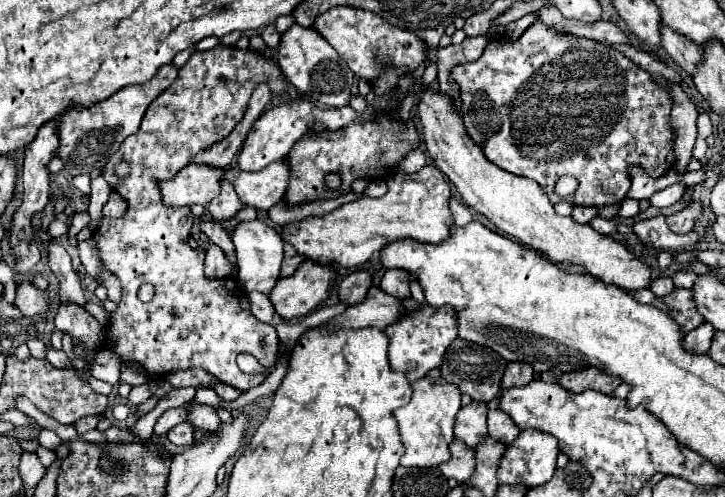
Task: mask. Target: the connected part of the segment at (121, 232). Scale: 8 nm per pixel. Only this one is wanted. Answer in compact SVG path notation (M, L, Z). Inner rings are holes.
M217 44L211 50L205 52L193 52L189 62L179 70L177 82L161 94L161 98L155 98L141 122L141 128L137 134L131 134L125 138L125 142L119 146L117 154L109 158L105 164L101 176L117 190L127 202L129 208L121 218L103 218L93 232L93 240L99 250L99 260L101 264L111 270L121 286L123 286L123 296L119 302L117 312L111 318L111 326L107 328L107 336L115 340L115 350L121 358L125 360L135 360L139 362L149 374L159 376L169 370L181 370L181 368L193 368L199 366L211 376L215 376L219 382L239 388L241 392L247 392L255 386L259 386L265 380L265 374L245 374L237 368L235 356L241 352L253 354L259 362L263 362L265 368L271 368L276 361L279 338L275 328L271 324L259 322L251 314L251 304L247 300L247 292L241 290L241 286L231 280L207 280L203 274L205 251L203 249L193 249L188 244L191 236L191 226L193 226L193 214L191 208L173 208L163 204L163 196L159 186L155 184L157 180L169 180L173 174L177 174L183 166L191 162L191 158L207 150L209 146L221 142L231 134L235 124L241 122L243 114L247 112L249 100L253 90L259 84L267 84L271 88L271 94L287 94L287 82L279 66L275 64L275 58L267 58L265 54L259 54L251 48L241 50L235 46L225 46ZM119 160L127 160L131 164L131 176L127 180L115 180L113 168ZM143 282L151 282L155 286L155 296L151 302L143 304L137 298L137 290Z

